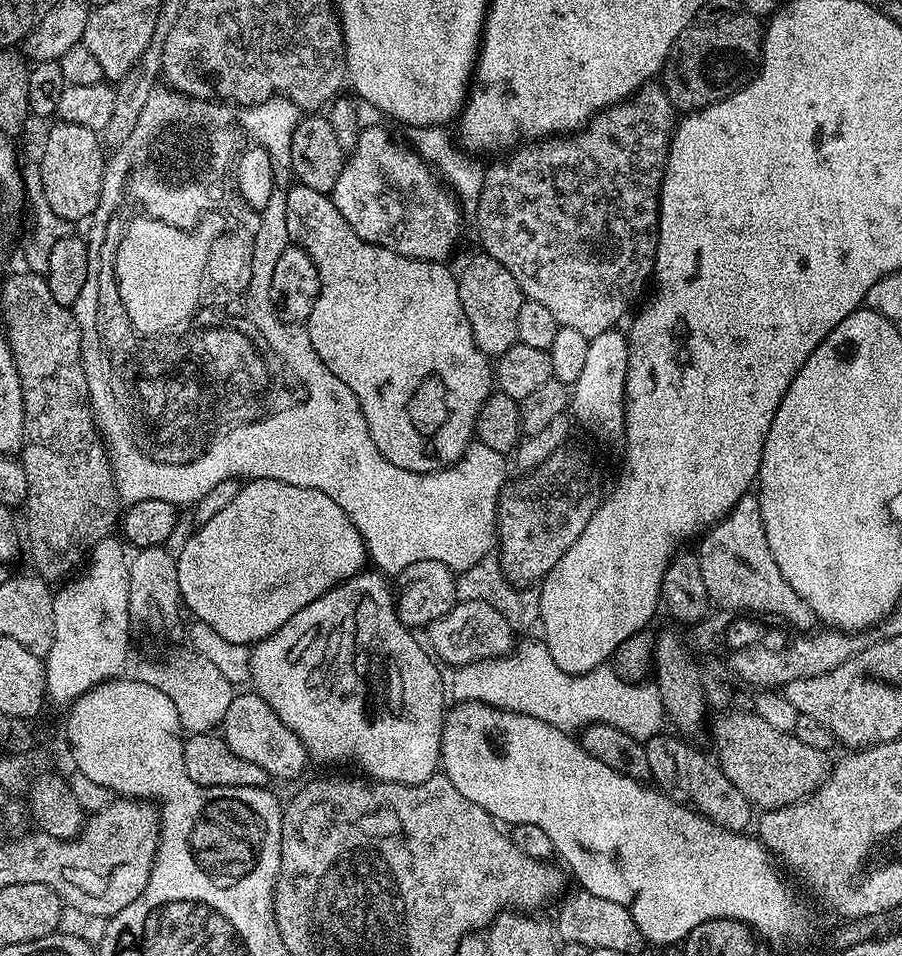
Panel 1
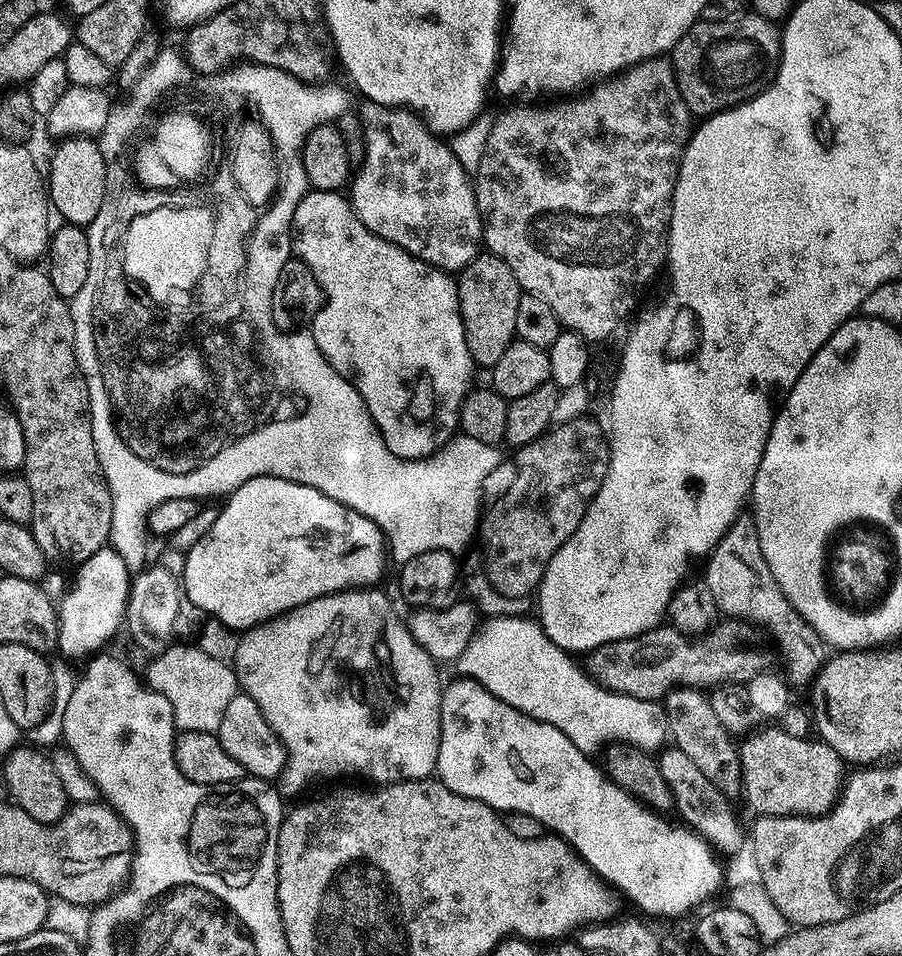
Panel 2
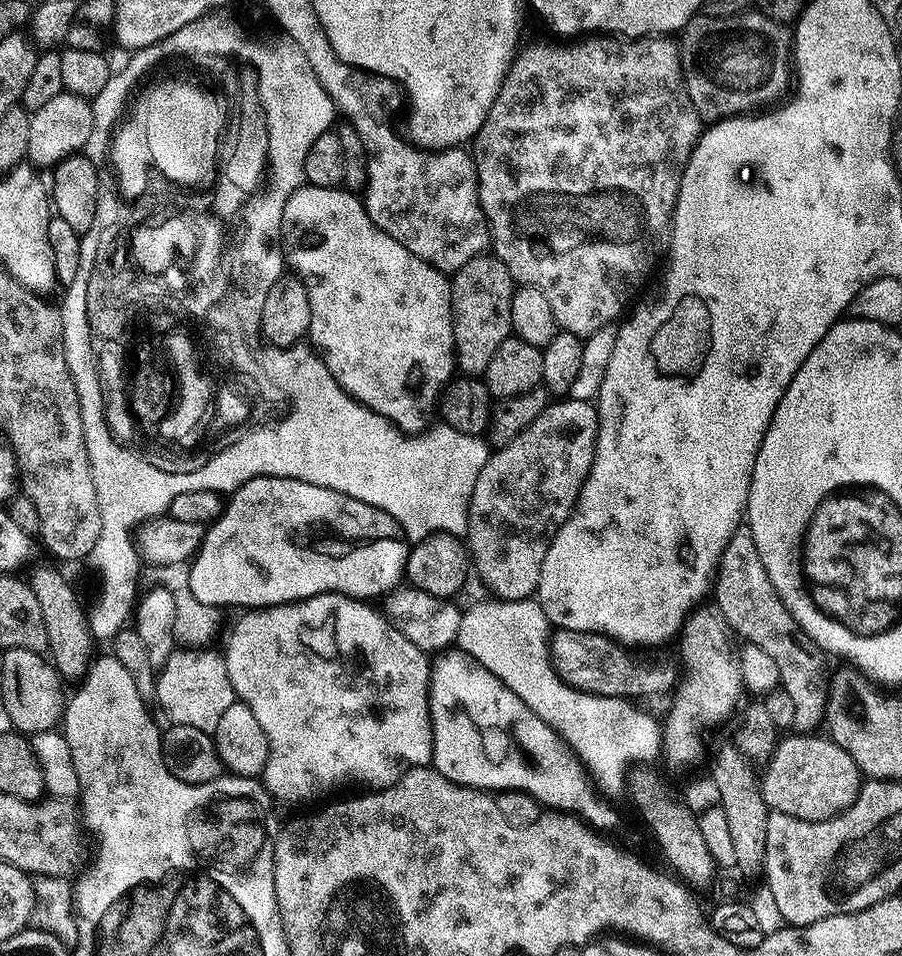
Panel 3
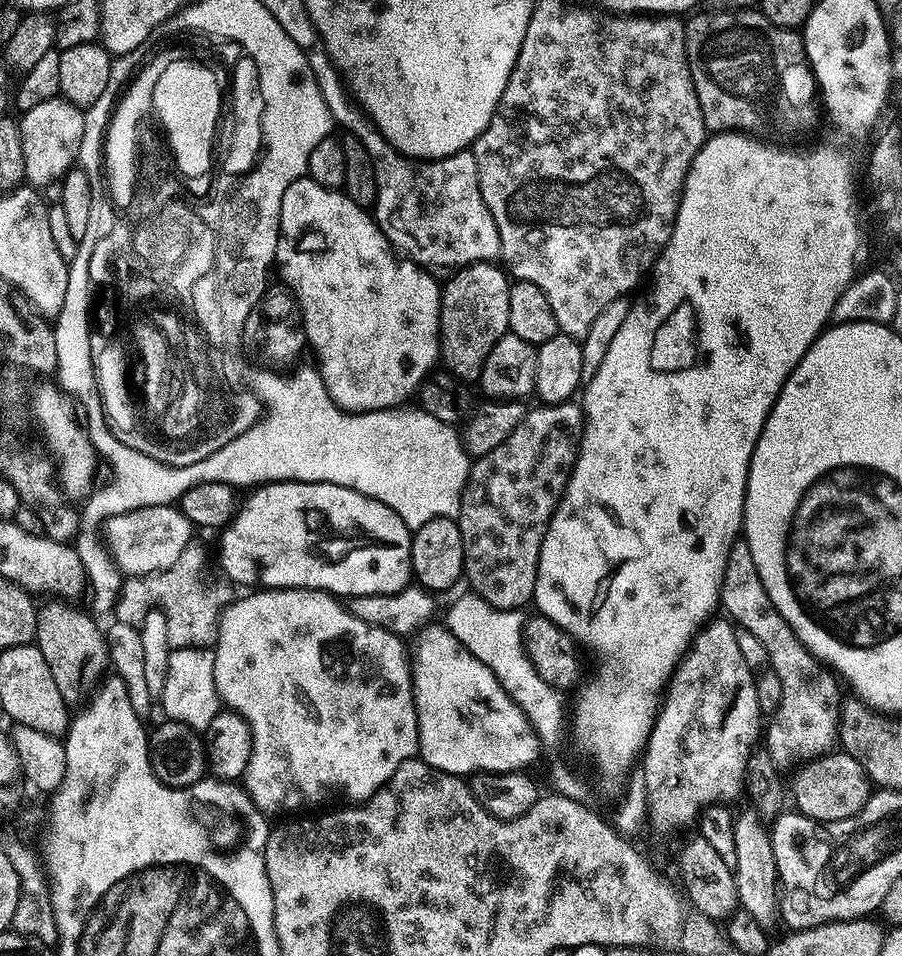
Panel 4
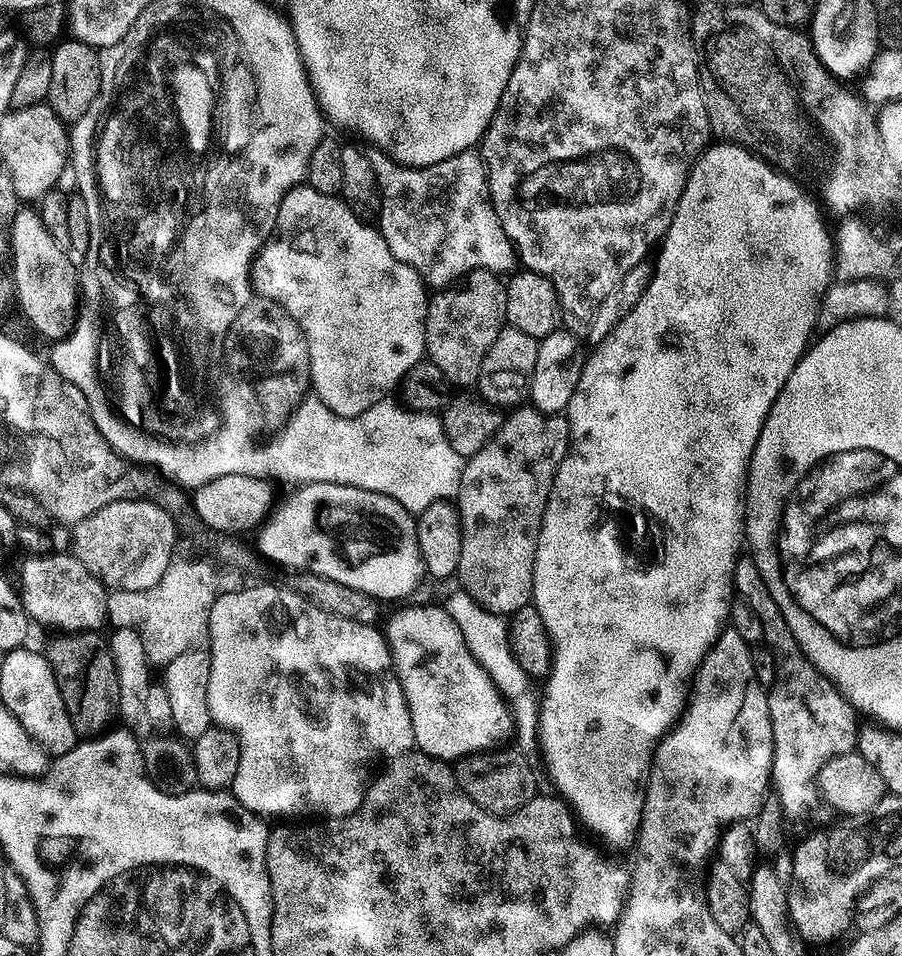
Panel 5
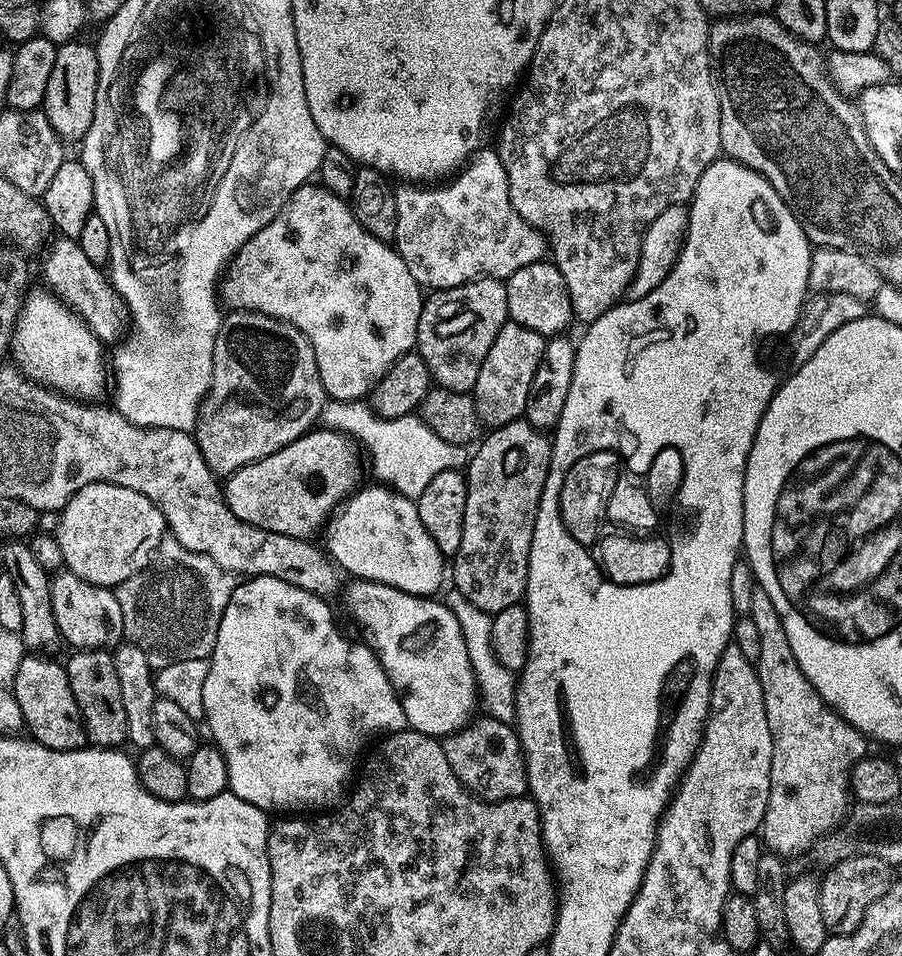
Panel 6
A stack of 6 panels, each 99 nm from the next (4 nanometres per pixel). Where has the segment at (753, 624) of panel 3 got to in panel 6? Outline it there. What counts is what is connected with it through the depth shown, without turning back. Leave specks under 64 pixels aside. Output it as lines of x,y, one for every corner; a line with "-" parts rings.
759,586
754,590
754,610
750,619
754,622
754,626
758,626
758,634
762,634
762,651
755,660
756,673
762,682
762,694
764,695
764,705
766,706
766,714
770,722
770,734
772,735
772,761
770,762
770,798
766,806
766,814
764,815
764,823
762,825
762,840
772,852
783,858
799,857
801,854
807,853
814,844
825,833
831,832
837,825
845,819
846,813
849,811
850,803
850,777
852,775
852,767
860,760
865,759
869,755
869,741
854,726
850,726
843,718
841,718
830,705
821,698
818,690
814,690
814,686
806,678
806,674
802,674
802,666
798,666
798,658
794,658
794,650
790,650
790,638
786,638
786,630
782,626
782,618
778,614
778,610
774,610
774,602
770,602
770,594
766,594
766,590
762,590

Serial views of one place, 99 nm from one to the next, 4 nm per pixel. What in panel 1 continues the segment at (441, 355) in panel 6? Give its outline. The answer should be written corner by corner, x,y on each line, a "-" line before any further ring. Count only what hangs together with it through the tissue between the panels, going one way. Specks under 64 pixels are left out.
479,254
464,269
458,272
458,294
462,298
462,310
466,314
466,322
470,322
470,330
474,334
474,342
482,354
489,358
498,358
510,350
518,342
518,310
526,299
524,291
514,282
514,274
502,266
495,258
487,254

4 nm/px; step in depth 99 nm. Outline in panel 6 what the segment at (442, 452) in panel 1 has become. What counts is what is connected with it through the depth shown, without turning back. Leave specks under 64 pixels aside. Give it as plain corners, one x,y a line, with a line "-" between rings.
316,182
303,184
298,190
294,190
294,194
290,194
286,206
282,206
279,214
262,230
258,230
258,234
254,234
254,238
247,240
236,251
222,282
222,296
226,304
226,299
228,299
227,307
229,309
261,312
267,316
285,320
287,324
292,324
298,329
308,339
314,350
314,358
318,362
318,374
322,378
325,393
333,400
349,402
363,401
380,379
394,366
394,362
398,362
405,354
415,349
418,322
425,302
420,284
414,278
414,274
410,274
410,270
406,270
406,262
402,262
395,247
391,243
374,238
374,234
370,234
362,227
356,215
352,213
351,207
341,197
334,195

